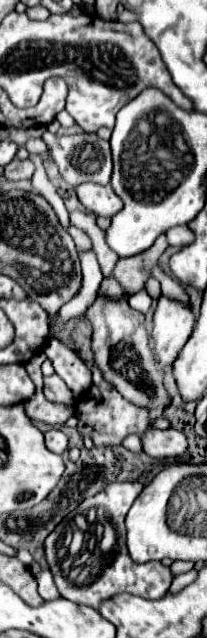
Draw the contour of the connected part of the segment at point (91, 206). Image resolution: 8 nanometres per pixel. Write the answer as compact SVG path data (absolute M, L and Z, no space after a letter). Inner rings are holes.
M81 183L77 187L77 197L87 211L95 215L103 215L103 217L113 217L123 207L121 199L115 195L111 185Z

